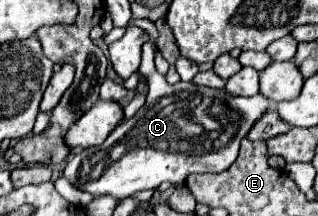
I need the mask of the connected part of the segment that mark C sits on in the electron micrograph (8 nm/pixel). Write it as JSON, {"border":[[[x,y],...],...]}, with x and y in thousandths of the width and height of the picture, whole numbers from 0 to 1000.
{"border":[[[459,194],[447,218],[437,329],[469,375],[462,477],[412,542],[368,579],[349,625],[299,681],[236,708],[198,819],[292,912],[349,903],[362,921],[418,912],[456,875],[494,875],[513,838],[569,856],[601,801],[695,801],[745,736],[752,662],[796,569],[846,505],[827,440],[733,449],[701,412],[657,403],[538,403],[487,329],[481,255],[494,218]]]}

